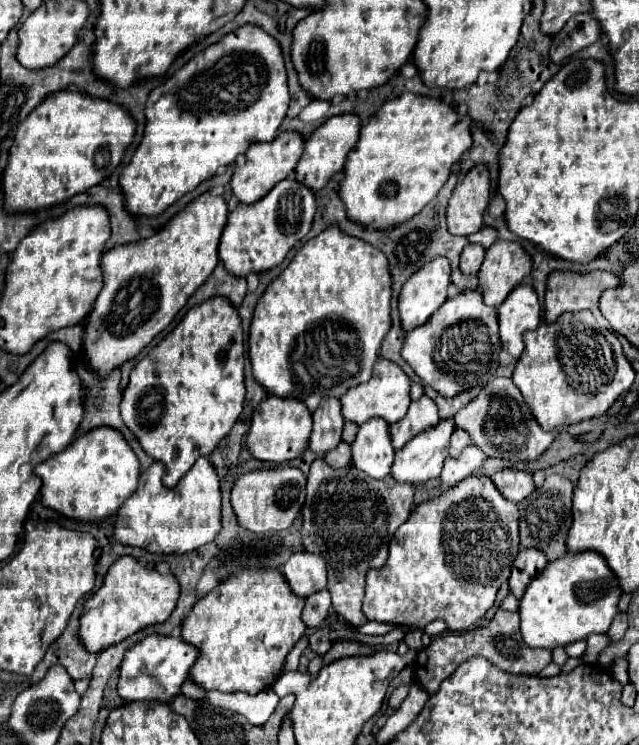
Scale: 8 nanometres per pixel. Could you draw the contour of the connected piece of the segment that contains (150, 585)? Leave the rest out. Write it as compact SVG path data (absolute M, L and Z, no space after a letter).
M130 556L118 558L110 566L104 584L84 602L78 630L80 644L88 652L98 654L108 646L126 640L138 630L162 624L172 614L178 594L180 594L180 584L172 574L160 574L156 570L148 570Z

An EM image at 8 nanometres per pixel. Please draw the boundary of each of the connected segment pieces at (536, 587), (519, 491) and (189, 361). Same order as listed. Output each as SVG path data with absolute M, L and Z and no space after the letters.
M596 552L566 554L558 562L550 562L534 582L526 588L520 600L520 634L530 648L556 648L588 634L604 634L618 614L618 598L622 590L616 576L602 556Z
M500 468L498 472L494 472L490 476L490 480L494 482L494 486L498 488L498 492L510 500L510 502L520 502L524 500L528 494L534 492L534 480L532 480L532 472L528 470L518 470L518 468Z
M216 296L190 308L180 324L134 366L120 402L120 416L140 442L142 450L152 460L166 466L164 484L172 488L198 458L212 454L218 442L232 430L242 412L244 396L244 336L240 316L226 298Z

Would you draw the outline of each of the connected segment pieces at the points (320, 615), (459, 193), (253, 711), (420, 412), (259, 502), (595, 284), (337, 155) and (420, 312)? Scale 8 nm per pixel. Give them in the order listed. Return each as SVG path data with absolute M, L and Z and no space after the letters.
M328 590L310 594L306 598L306 604L302 610L302 622L306 624L306 628L320 626L328 614L328 608L330 608L330 592Z
M476 164L468 170L468 174L454 188L448 208L446 220L450 234L470 236L482 228L484 212L490 196L490 174L484 164Z
M264 690L258 696L206 692L204 700L214 706L238 712L238 714L246 716L248 722L252 722L252 724L264 724L270 718L270 714L276 710L280 698L276 694L268 694L268 690Z
M422 396L420 400L410 402L406 416L400 422L396 422L394 426L390 426L392 446L396 450L402 448L414 436L418 436L420 432L436 426L438 422L440 422L440 418L438 418L438 408L436 408L434 400L430 400L428 396Z
M294 466L252 470L242 474L232 488L232 508L238 524L250 532L280 532L292 526L306 498L306 476Z
M552 272L548 276L544 316L546 322L556 322L564 312L578 312L594 308L604 290L618 286L618 278L612 272Z
M340 114L340 116L332 116L328 118L308 140L304 146L304 154L298 162L298 166L294 168L294 178L298 182L302 182L304 186L308 186L310 190L320 190L324 188L324 184L328 184L328 180L338 174L344 168L346 156L348 152L356 146L358 142L358 130L360 130L360 118L356 114Z
M434 258L414 272L400 290L398 312L402 328L414 330L422 326L444 302L450 286L450 264L446 258Z

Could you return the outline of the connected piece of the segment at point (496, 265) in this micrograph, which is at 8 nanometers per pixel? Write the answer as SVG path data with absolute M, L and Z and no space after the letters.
M496 240L478 272L480 290L488 306L498 308L506 296L530 276L532 260L518 242Z

